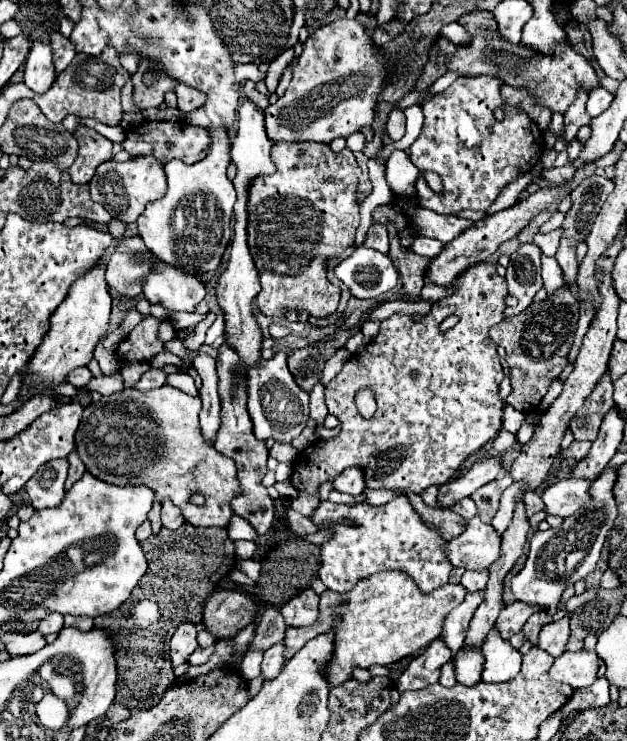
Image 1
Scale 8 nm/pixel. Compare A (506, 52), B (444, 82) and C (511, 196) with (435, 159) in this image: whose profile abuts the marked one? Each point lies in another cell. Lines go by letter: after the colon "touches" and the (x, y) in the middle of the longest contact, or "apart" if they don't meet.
A: touches (484, 74)
B: touches (447, 87)
C: touches (505, 186)

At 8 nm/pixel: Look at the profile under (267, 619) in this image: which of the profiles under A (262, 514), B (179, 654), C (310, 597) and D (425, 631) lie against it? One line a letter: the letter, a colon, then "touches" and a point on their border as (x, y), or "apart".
A: apart
B: apart
C: touches (282, 616)
D: touches (284, 633)

